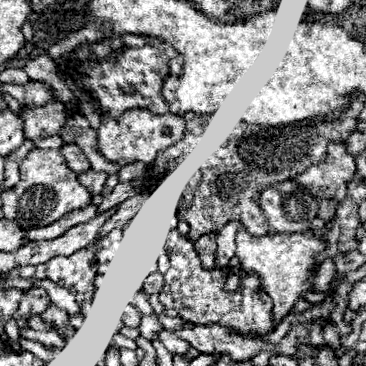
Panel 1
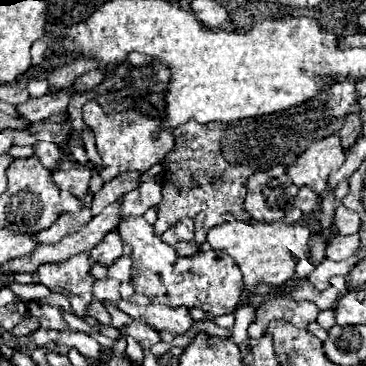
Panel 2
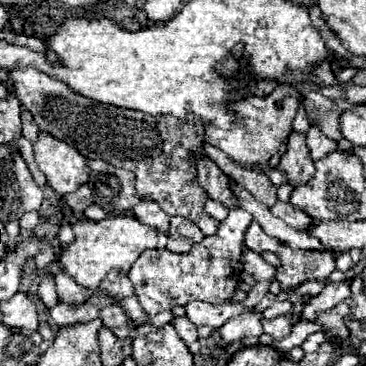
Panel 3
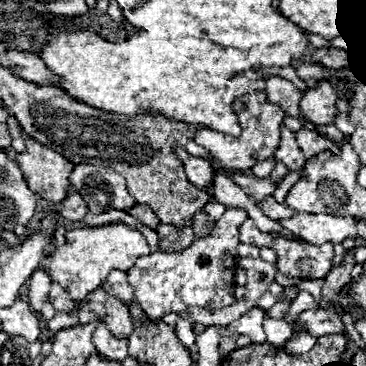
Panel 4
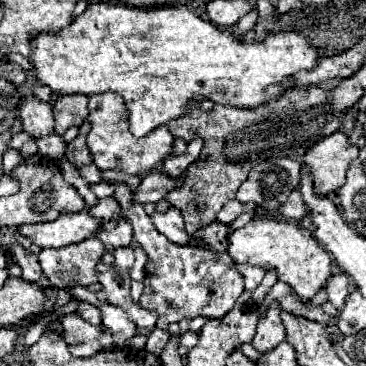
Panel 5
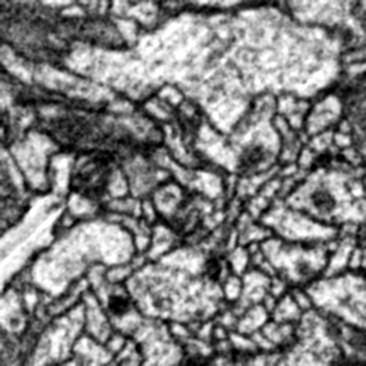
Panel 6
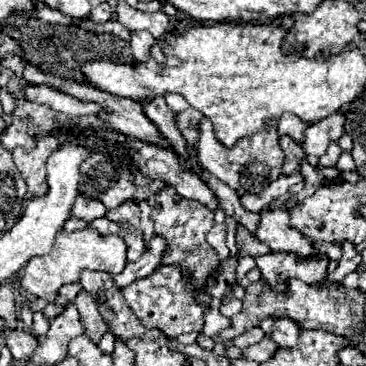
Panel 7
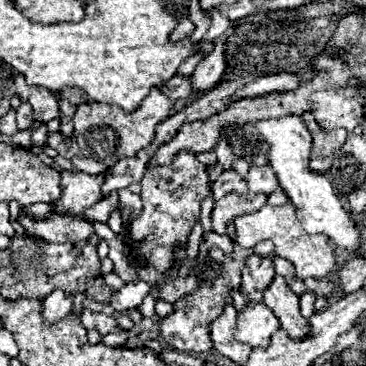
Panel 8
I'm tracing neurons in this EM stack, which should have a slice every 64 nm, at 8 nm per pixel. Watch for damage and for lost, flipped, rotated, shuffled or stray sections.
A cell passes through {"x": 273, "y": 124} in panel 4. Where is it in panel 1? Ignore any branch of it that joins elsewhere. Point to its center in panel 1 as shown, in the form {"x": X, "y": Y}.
{"x": 136, "y": 137}

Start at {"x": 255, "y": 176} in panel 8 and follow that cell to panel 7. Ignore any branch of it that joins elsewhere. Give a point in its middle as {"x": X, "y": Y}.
{"x": 87, "y": 209}

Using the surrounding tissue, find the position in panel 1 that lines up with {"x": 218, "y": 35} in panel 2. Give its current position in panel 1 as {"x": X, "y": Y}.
{"x": 219, "y": 28}

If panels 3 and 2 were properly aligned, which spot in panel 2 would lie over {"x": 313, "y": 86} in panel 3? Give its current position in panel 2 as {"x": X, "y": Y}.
{"x": 63, "y": 100}

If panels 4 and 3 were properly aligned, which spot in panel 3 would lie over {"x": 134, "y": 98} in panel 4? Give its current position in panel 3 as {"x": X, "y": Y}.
{"x": 148, "y": 92}

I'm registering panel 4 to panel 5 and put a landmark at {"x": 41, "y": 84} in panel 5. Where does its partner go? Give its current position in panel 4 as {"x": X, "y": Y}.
{"x": 309, "y": 64}

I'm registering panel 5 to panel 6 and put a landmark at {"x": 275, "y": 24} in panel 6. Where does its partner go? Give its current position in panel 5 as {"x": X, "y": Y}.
{"x": 90, "y": 24}

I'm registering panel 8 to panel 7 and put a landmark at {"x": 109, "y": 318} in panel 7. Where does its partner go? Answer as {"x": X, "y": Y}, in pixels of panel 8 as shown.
{"x": 241, "y": 293}

